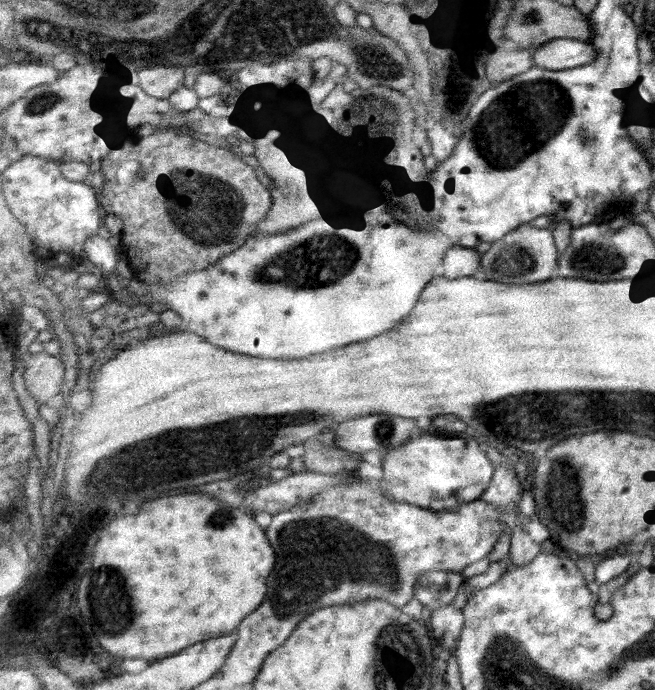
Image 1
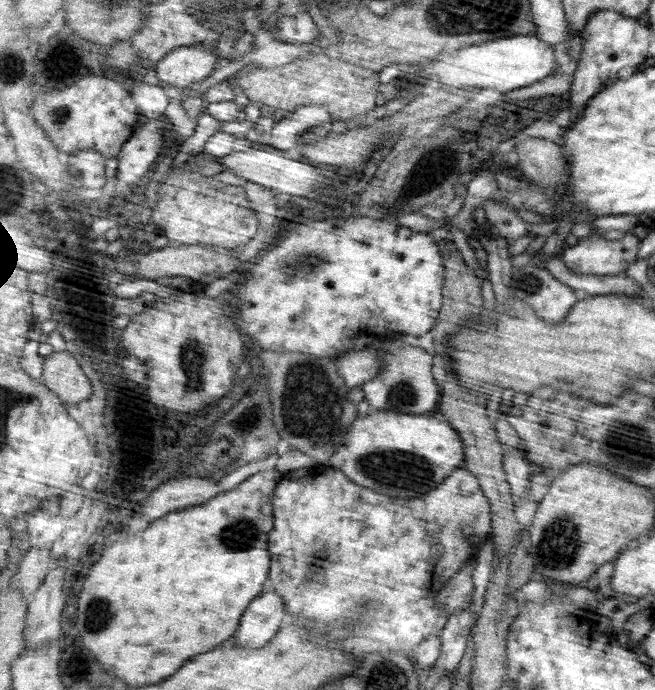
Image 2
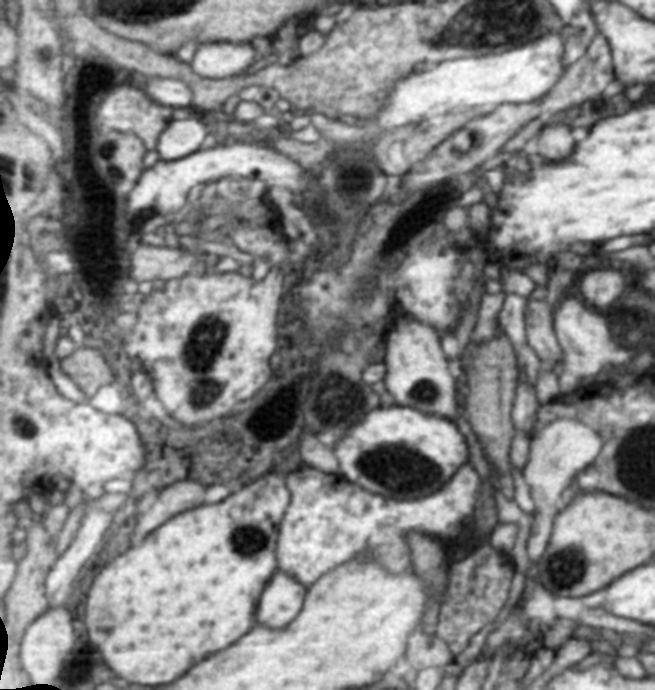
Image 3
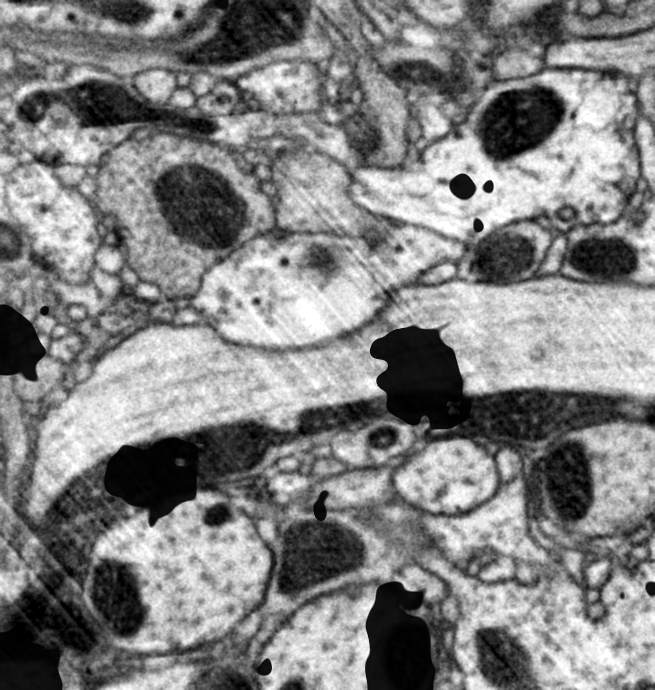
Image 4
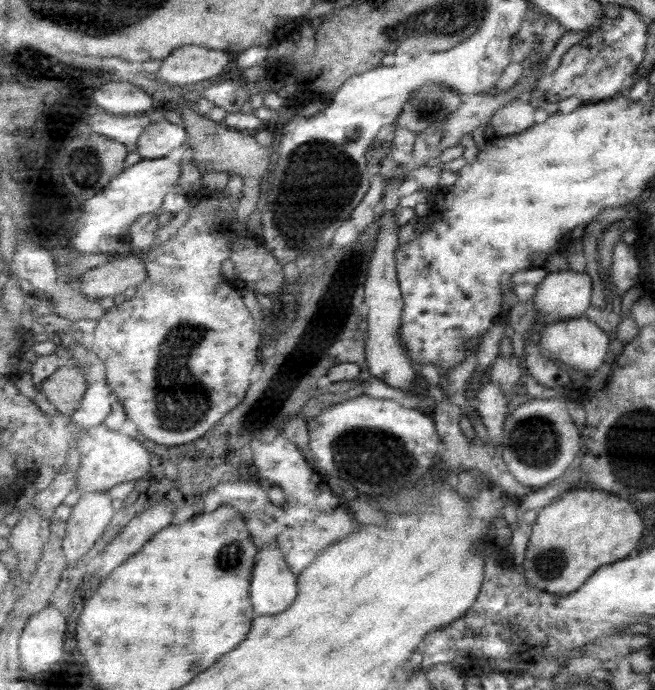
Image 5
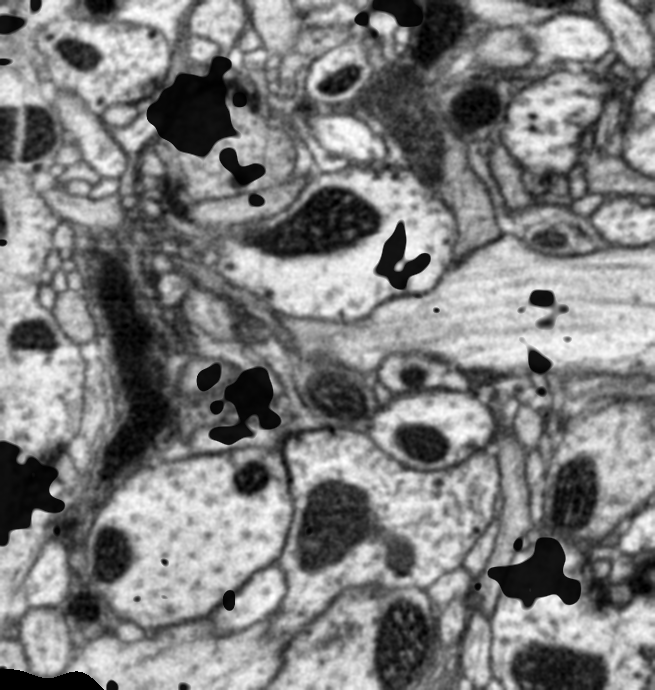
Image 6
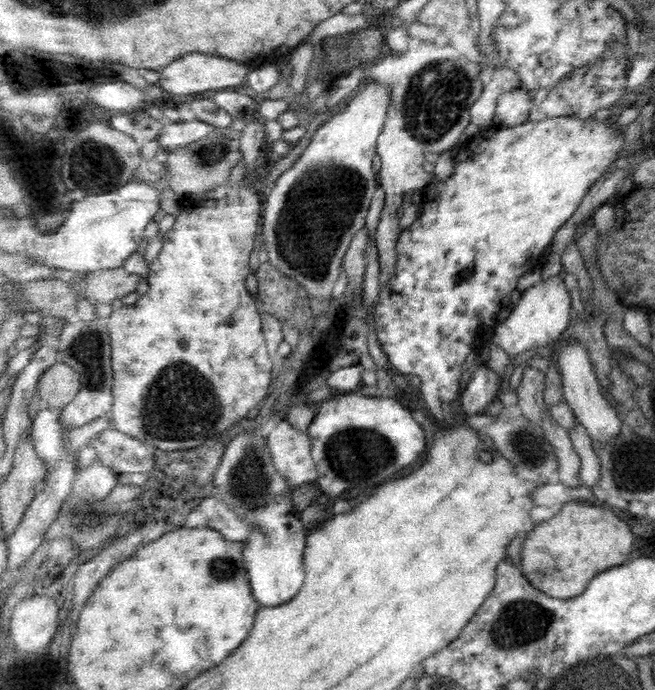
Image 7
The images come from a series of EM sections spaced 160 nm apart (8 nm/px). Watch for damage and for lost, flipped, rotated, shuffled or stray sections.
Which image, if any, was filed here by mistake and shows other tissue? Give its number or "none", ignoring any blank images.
none

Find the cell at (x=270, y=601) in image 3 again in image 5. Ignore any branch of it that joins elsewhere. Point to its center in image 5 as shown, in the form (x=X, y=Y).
(x=275, y=586)

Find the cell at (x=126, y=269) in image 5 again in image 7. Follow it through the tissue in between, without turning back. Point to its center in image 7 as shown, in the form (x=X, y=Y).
(x=107, y=287)

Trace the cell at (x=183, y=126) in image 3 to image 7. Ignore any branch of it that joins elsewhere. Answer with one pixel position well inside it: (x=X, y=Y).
(x=175, y=135)

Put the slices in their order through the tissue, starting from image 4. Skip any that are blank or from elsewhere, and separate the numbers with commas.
4, 1, 6, 2, 3, 5, 7

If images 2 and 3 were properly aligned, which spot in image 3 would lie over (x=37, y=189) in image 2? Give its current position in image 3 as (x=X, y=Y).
(x=66, y=178)

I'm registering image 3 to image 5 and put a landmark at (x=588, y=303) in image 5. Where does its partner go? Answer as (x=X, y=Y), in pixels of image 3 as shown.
(x=611, y=317)

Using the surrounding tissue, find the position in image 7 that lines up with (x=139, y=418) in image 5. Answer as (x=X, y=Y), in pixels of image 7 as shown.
(x=138, y=414)

